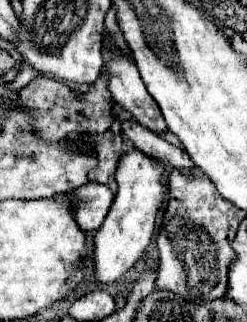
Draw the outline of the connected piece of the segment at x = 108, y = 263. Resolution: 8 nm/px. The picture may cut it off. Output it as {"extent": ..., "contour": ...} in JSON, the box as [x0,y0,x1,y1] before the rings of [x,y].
{"extent":[93,150,165,284],"contour":[[[129,150],[121,156],[115,174],[119,192],[115,194],[107,218],[103,220],[101,228],[95,230],[93,236],[95,242],[93,264],[95,264],[95,278],[99,284],[109,284],[123,278],[149,246],[155,216],[163,200],[163,184],[161,184],[163,170],[165,170],[163,164],[145,156],[141,150]]]}

